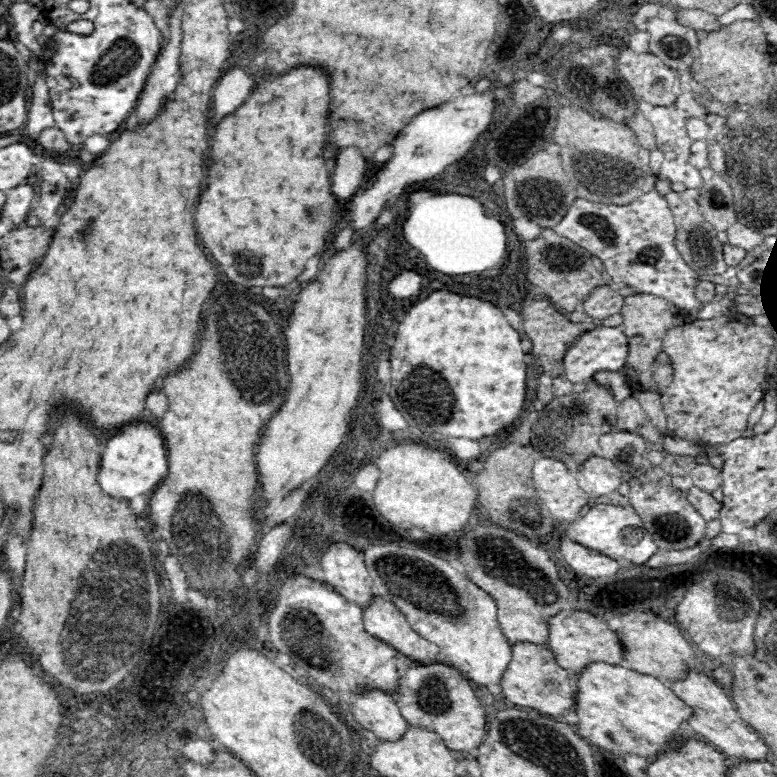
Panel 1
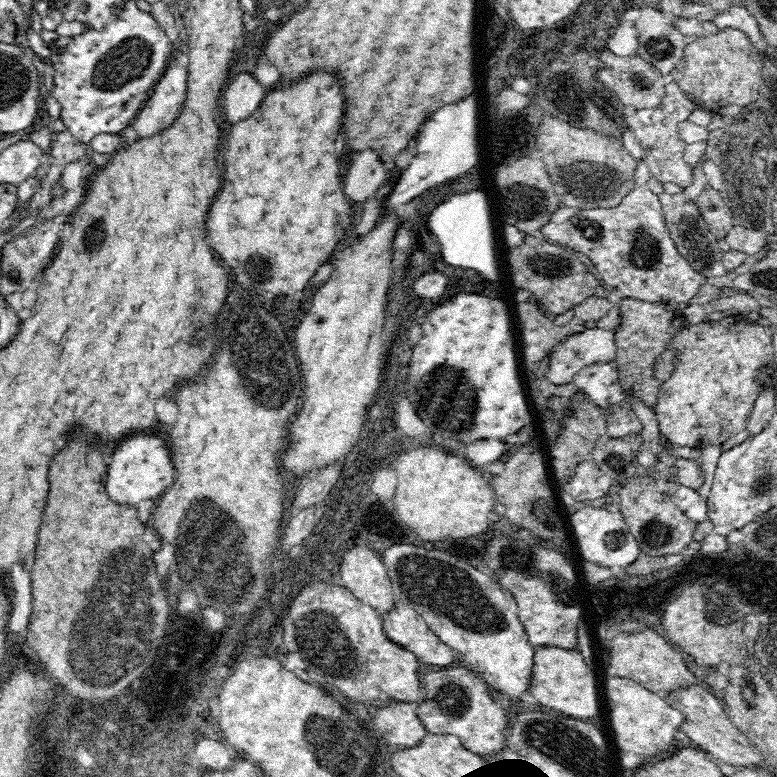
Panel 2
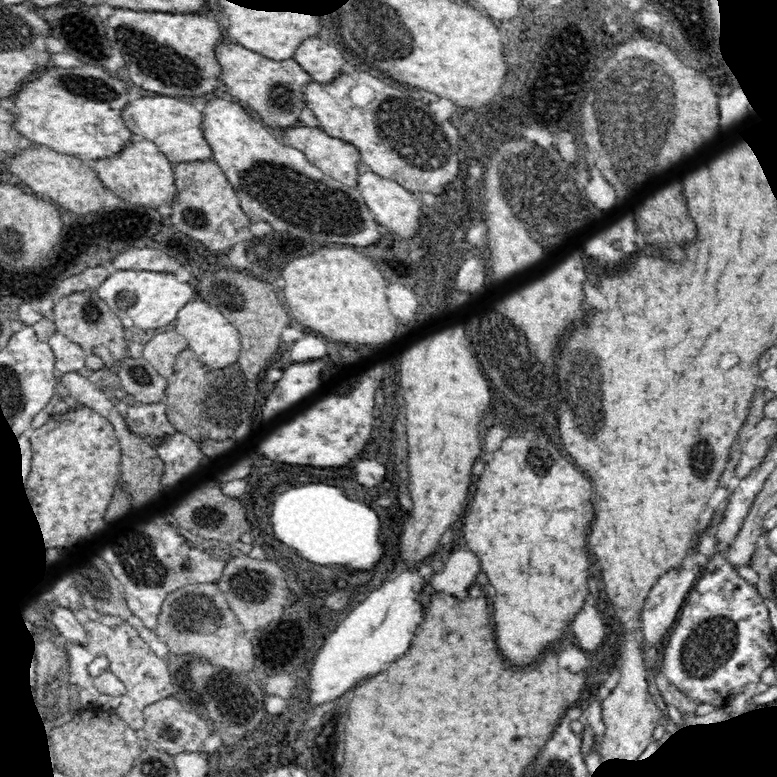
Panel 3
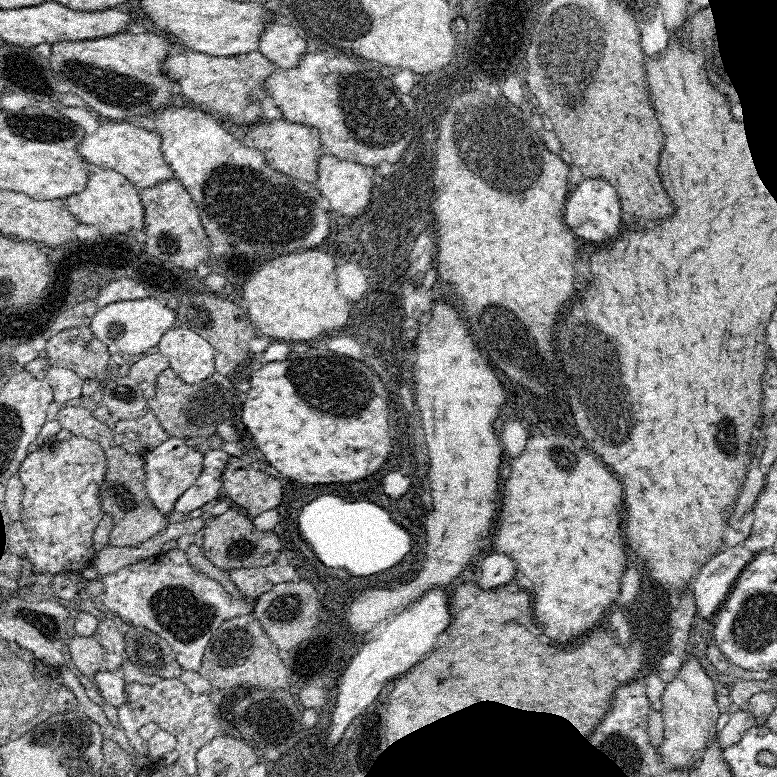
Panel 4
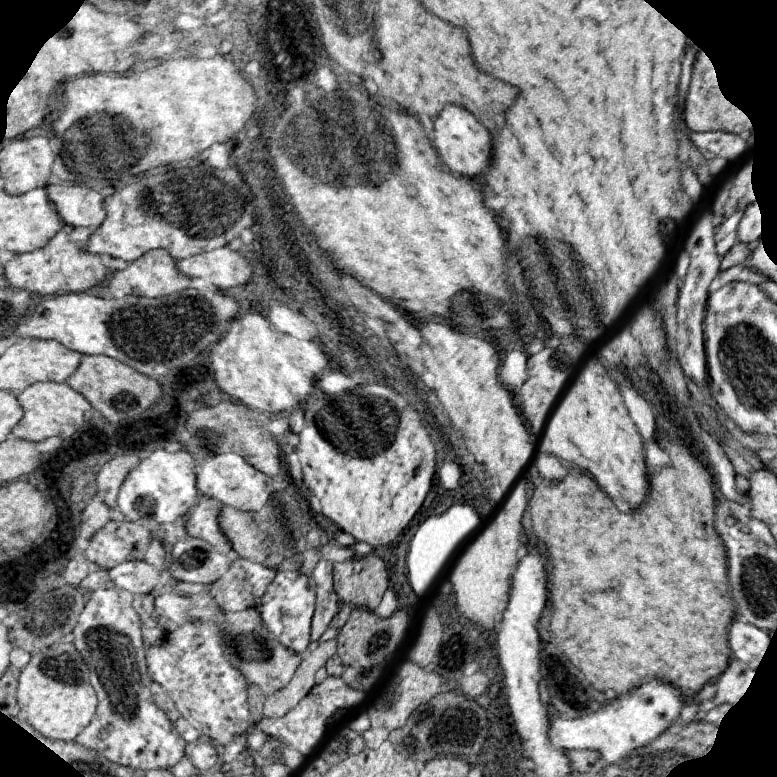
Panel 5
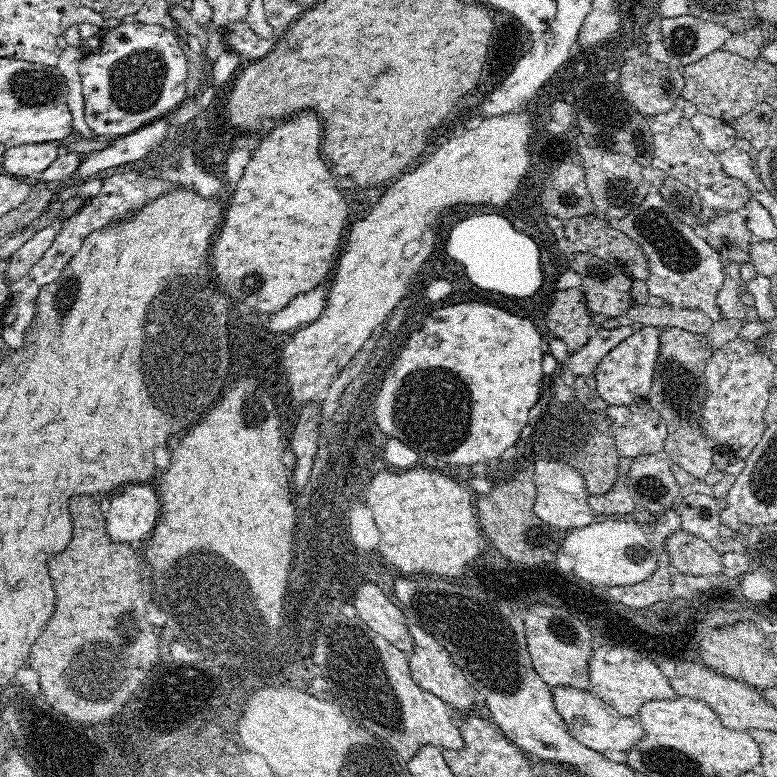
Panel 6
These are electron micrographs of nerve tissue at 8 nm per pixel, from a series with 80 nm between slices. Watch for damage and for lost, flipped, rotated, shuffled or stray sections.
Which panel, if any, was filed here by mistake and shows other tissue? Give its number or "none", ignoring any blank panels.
none

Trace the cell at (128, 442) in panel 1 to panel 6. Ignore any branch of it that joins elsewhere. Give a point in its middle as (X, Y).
(133, 515)

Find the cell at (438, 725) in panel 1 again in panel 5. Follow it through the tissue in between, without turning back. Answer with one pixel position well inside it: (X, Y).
(62, 267)

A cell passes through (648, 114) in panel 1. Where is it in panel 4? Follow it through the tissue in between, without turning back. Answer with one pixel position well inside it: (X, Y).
(190, 718)

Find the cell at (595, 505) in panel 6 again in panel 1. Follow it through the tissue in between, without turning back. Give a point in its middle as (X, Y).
(599, 476)

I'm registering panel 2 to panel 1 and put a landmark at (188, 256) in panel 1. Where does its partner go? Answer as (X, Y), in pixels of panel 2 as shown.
(196, 255)

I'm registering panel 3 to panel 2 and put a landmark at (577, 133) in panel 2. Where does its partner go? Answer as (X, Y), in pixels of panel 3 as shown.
(220, 665)

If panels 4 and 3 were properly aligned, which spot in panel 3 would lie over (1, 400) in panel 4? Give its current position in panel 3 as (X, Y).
(5, 359)

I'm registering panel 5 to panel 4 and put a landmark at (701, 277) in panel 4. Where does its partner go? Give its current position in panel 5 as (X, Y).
(589, 125)

